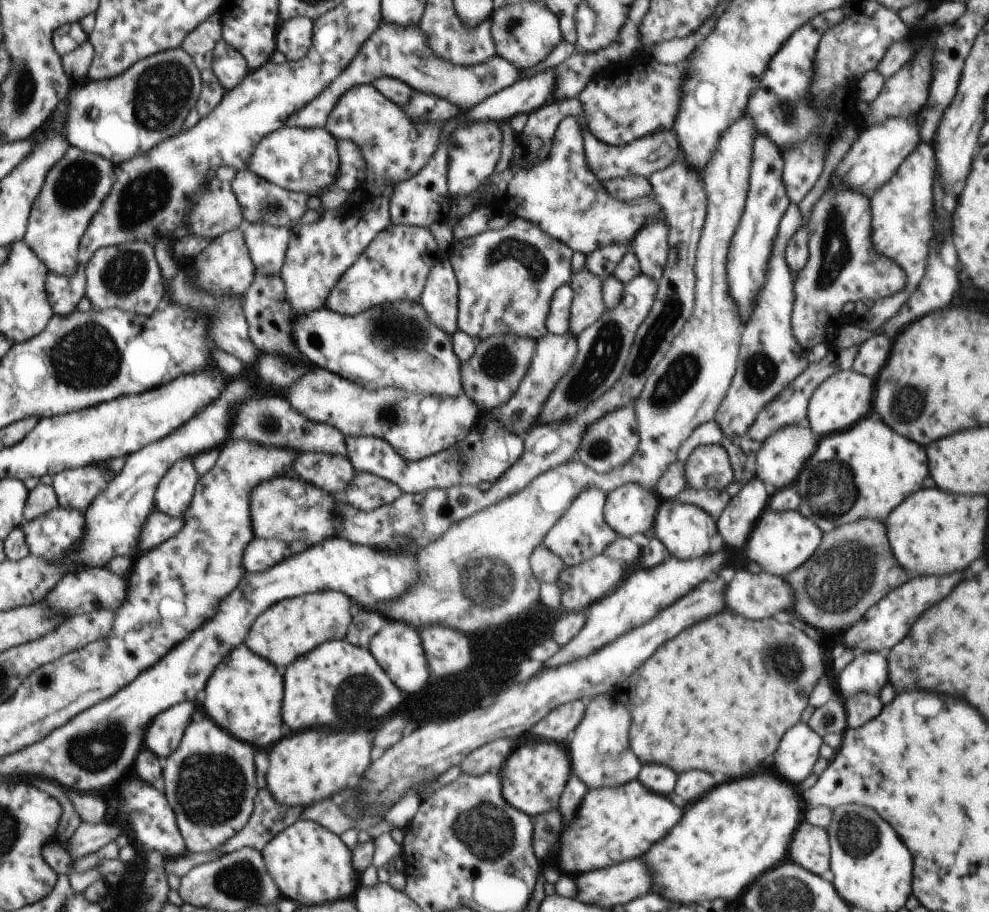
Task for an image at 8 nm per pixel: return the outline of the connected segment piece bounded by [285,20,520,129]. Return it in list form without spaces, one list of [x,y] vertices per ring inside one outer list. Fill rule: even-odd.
[[[382,20],[376,32],[373,32],[372,36],[364,42],[360,52],[356,53],[354,60],[340,73],[340,76],[335,78],[314,100],[292,115],[285,126],[324,129],[328,116],[332,114],[340,96],[344,96],[345,92],[355,86],[373,85],[375,80],[383,76],[397,78],[416,92],[439,96],[457,106],[460,111],[467,111],[484,102],[489,96],[512,86],[520,79],[520,71],[498,54],[482,64],[452,64],[432,52],[432,48],[428,46],[428,36],[424,36],[419,24],[400,25]]]

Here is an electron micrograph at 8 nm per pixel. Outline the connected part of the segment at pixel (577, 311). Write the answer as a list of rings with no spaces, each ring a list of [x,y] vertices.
[[[585,268],[572,273],[569,282],[573,290],[569,332],[577,337],[604,314],[603,282]]]

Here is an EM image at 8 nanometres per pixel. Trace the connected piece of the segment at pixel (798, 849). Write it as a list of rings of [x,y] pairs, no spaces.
[[[802,819],[790,846],[791,862],[831,882],[834,874],[830,870],[831,848],[827,829],[812,826]]]

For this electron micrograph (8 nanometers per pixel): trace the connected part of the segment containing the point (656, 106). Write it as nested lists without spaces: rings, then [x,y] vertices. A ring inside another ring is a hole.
[[[646,54],[596,74],[596,80],[592,80],[577,96],[584,104],[590,132],[604,144],[628,144],[654,130],[672,128],[682,76],[684,62],[676,66],[662,66]]]

